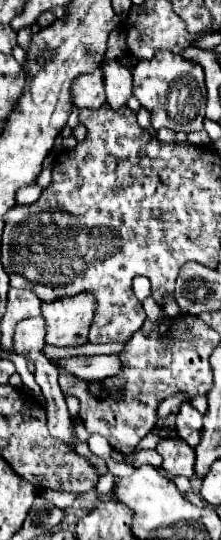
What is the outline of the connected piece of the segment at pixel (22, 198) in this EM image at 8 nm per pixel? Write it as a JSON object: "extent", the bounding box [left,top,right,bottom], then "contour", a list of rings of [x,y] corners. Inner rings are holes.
{"extent":[17,184,41,204],"contour":[[[37,184],[27,186],[27,188],[21,188],[17,192],[17,204],[33,204],[39,196],[41,196],[41,188]]]}

